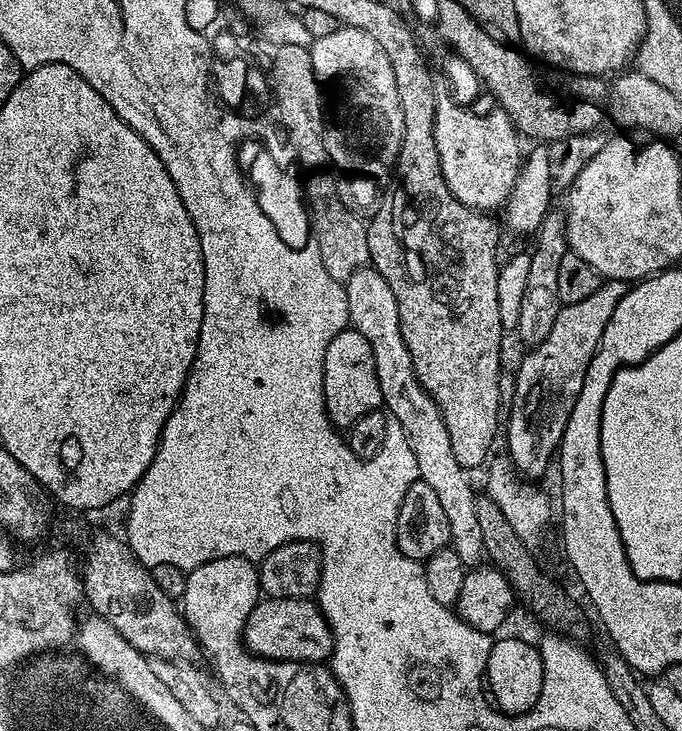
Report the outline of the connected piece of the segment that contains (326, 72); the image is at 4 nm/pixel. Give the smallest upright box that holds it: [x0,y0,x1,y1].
[310,26,404,176]

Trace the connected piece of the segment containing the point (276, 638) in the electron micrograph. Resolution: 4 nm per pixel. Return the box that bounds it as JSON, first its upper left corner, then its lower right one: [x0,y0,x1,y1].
[243,598,332,664]

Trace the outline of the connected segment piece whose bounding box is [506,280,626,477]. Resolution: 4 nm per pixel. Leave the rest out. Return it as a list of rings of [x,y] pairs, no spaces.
[[[608,280],[601,283],[590,298],[563,305],[558,318],[554,318],[550,334],[546,334],[543,342],[525,355],[516,374],[517,393],[514,394],[512,412],[506,416],[506,452],[521,477],[540,476],[551,460],[553,463],[570,410],[574,410],[578,394],[582,394],[582,382],[586,378],[586,370],[590,370],[590,358],[594,358],[602,342],[606,322],[610,322],[610,314],[614,314],[614,306],[618,306],[625,291],[625,281]]]

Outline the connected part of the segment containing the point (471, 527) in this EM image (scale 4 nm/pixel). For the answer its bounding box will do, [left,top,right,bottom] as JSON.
[344,266,486,566]

